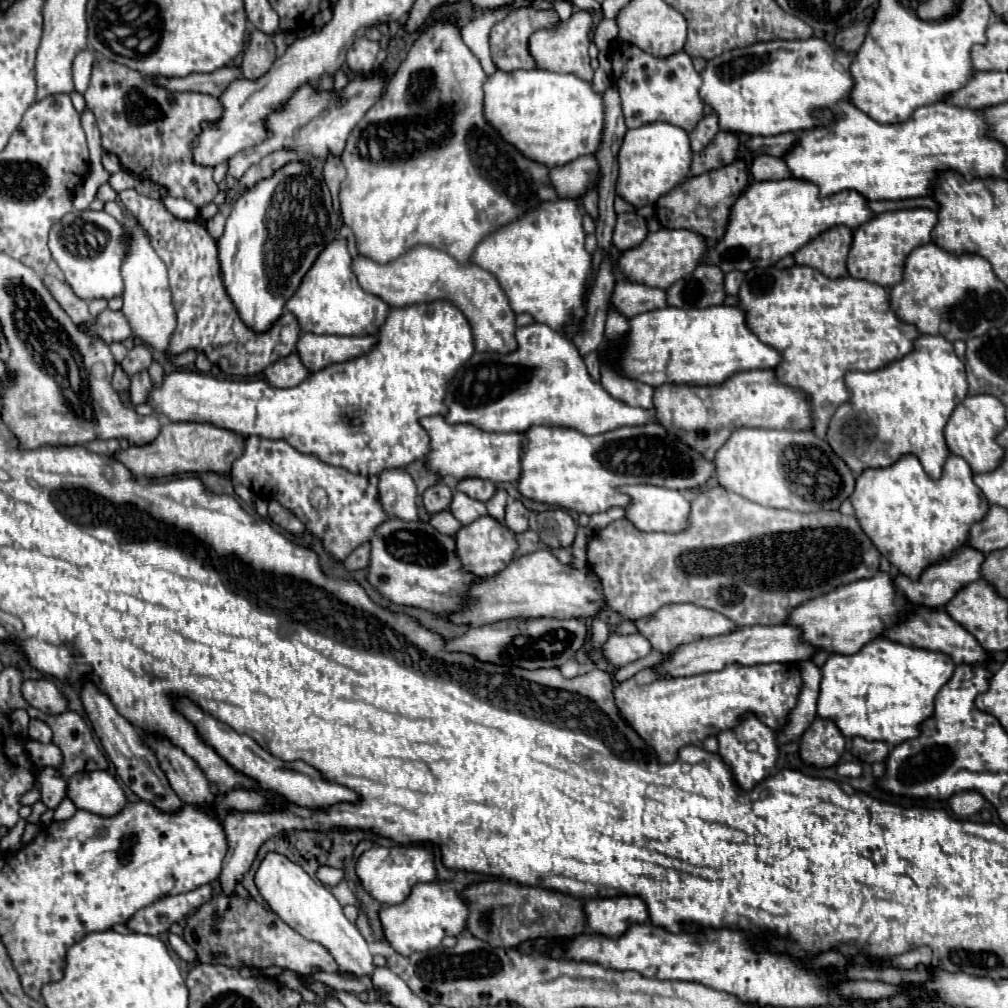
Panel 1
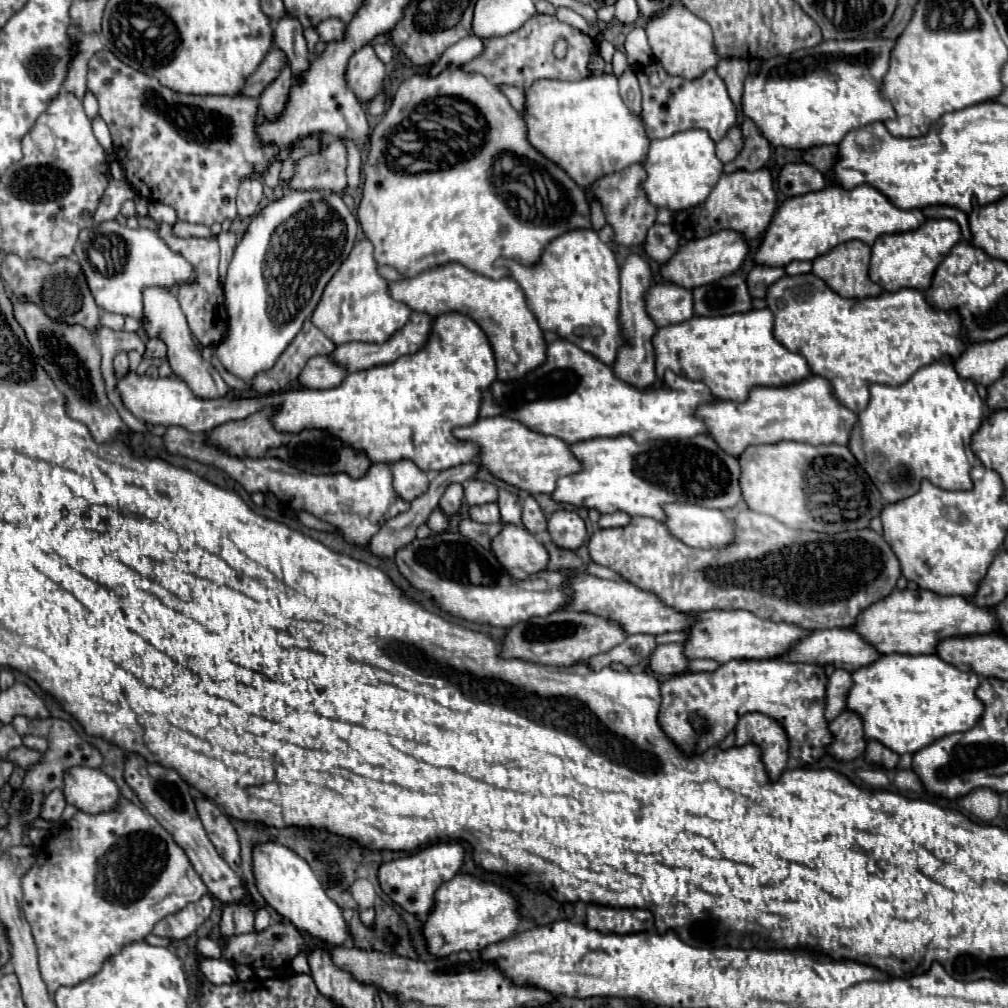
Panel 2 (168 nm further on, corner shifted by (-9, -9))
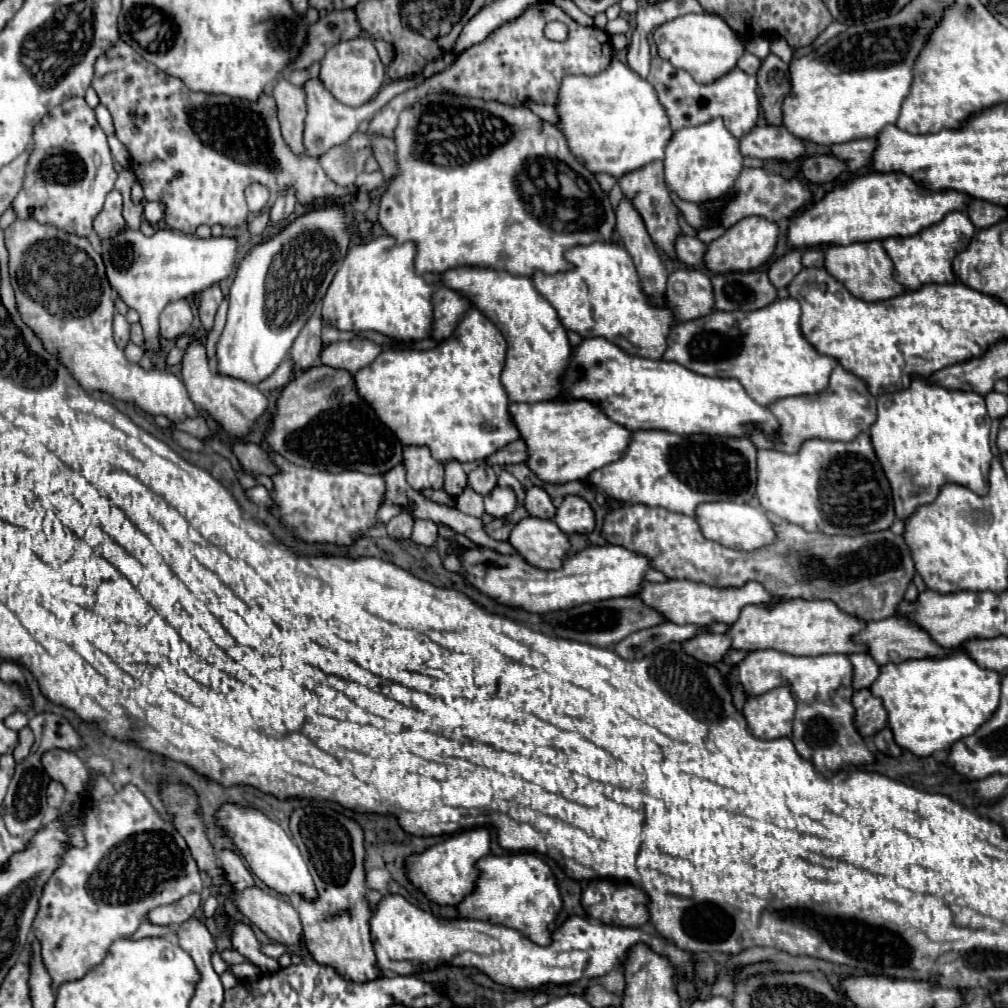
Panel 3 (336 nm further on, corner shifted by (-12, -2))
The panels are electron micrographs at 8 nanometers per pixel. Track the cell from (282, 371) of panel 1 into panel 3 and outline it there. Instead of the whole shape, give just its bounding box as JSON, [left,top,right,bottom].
[320,337,380,373]

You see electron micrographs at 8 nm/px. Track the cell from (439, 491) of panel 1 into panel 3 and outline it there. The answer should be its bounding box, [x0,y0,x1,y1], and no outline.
[444,461,468,497]

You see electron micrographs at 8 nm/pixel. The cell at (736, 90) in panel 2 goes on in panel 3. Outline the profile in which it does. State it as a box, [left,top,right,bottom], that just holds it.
[736,51,760,75]

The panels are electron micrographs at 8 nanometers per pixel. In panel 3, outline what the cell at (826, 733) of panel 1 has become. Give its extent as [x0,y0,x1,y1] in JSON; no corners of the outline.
[852,689,886,739]

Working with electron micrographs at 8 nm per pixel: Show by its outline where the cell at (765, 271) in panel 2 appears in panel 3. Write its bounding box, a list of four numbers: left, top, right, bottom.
[768,251,802,289]

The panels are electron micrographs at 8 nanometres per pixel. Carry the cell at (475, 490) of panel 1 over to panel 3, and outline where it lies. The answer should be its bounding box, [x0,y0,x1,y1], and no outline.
[468,463,496,495]

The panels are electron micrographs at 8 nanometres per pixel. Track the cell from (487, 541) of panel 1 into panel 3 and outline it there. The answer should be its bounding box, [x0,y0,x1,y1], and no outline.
[508,517,568,569]

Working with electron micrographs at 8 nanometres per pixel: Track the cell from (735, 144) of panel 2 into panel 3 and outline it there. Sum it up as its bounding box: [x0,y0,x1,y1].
[740,125,804,161]

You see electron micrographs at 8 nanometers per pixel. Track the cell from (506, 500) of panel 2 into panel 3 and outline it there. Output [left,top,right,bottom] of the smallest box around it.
[498,471,524,507]

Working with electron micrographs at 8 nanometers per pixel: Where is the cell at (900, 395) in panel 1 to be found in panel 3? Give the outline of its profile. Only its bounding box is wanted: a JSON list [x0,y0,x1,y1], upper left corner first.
[870,375,992,521]

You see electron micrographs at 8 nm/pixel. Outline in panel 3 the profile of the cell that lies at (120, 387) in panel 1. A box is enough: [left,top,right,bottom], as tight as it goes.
[114,313,130,349]

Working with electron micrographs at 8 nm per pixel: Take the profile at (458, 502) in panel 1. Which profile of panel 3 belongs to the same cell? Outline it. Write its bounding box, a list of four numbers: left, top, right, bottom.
[484,487,516,517]

